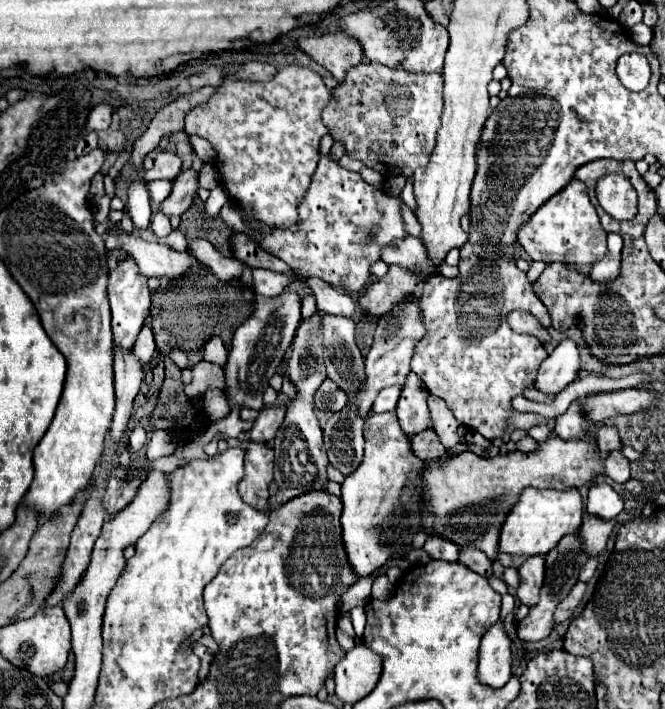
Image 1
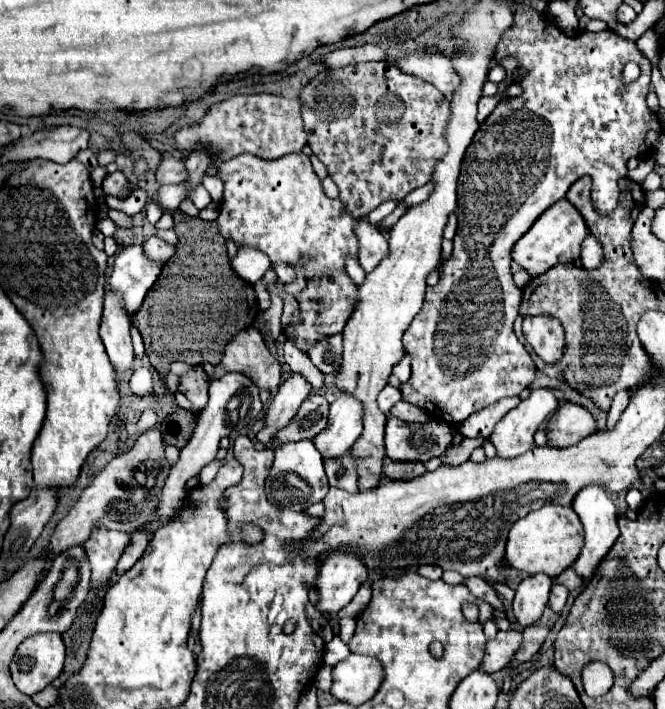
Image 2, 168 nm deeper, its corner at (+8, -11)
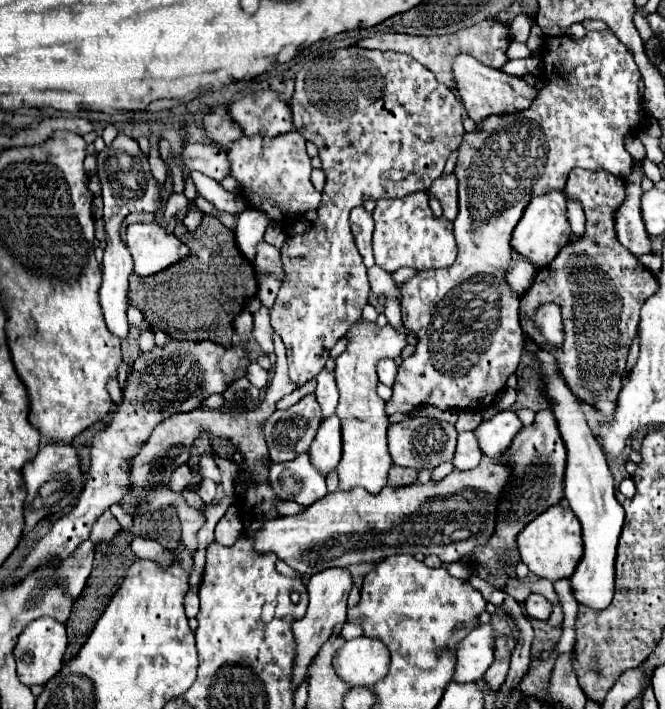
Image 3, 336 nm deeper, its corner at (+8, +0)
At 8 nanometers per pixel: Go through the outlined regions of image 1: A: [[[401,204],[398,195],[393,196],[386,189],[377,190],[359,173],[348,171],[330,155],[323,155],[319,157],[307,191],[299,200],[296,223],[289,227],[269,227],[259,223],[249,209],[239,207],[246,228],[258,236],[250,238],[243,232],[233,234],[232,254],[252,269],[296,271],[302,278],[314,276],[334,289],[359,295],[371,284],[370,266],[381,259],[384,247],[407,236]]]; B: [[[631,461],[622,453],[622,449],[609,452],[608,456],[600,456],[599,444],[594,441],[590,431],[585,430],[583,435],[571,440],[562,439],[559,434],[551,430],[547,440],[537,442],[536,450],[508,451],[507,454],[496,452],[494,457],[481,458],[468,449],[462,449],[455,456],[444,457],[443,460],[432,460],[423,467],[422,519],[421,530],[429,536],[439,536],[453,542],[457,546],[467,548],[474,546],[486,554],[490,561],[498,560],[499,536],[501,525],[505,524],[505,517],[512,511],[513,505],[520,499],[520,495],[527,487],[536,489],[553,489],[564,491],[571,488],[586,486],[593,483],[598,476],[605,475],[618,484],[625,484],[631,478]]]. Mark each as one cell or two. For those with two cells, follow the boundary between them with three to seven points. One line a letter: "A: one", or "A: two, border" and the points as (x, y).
A: two, border (250, 239), (255, 241), (264, 250), (279, 257), (291, 270)
B: one

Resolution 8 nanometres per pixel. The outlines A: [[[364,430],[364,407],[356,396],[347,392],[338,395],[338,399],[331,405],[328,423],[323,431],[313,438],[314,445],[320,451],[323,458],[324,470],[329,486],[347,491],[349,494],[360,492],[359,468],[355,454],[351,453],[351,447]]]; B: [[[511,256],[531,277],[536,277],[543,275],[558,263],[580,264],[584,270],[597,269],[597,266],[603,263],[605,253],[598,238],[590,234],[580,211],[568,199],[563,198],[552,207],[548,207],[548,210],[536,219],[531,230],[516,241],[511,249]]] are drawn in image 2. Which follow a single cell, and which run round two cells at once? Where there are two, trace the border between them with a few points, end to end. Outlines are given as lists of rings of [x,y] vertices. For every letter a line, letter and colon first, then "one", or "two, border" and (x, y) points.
A: two, border (350, 450), (346, 450), (341, 455), (329, 455), (323, 458)
B: two, border (590, 234), (581, 243), (578, 260), (580, 263)

